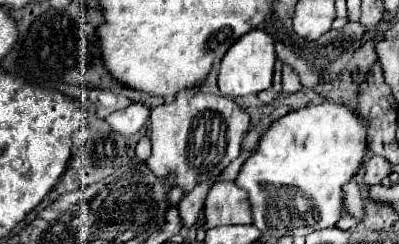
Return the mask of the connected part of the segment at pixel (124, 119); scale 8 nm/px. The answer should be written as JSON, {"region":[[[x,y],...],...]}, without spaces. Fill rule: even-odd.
{"region":[[[135,101],[135,103],[131,103],[127,109],[121,109],[121,111],[111,113],[105,121],[113,127],[113,131],[123,133],[123,135],[133,135],[133,133],[137,133],[141,127],[147,125],[149,113],[151,113],[151,107]]]}

